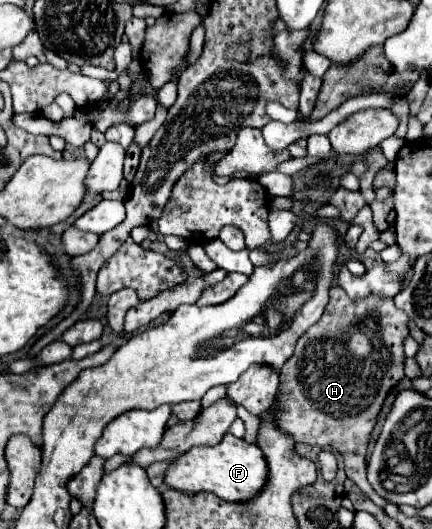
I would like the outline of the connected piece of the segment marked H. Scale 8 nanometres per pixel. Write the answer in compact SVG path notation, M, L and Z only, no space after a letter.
M335 284L329 292L329 304L317 324L313 324L301 340L297 340L293 356L281 368L281 386L277 396L277 422L285 432L289 432L295 442L305 442L313 446L331 446L345 460L347 478L351 478L377 506L385 506L387 500L375 496L373 488L365 476L365 456L371 430L375 426L377 414L383 406L387 392L403 378L403 340L409 334L405 312L395 308L393 298L369 296L365 300L351 300L347 292Z

